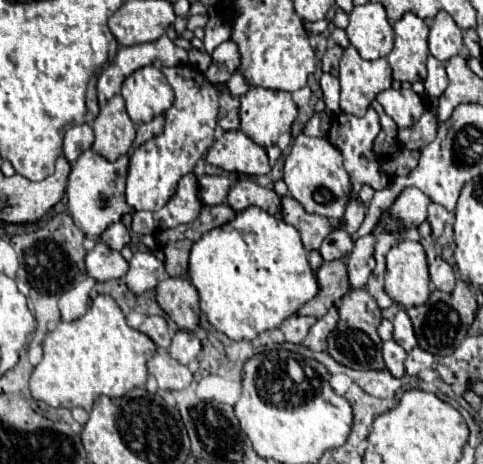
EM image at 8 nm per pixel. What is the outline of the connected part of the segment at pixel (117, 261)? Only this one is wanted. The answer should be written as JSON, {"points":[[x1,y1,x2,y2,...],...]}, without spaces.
{"points":[[96,243,96,247,86,255,86,271,96,281,120,279,128,273,128,261,108,245]]}

